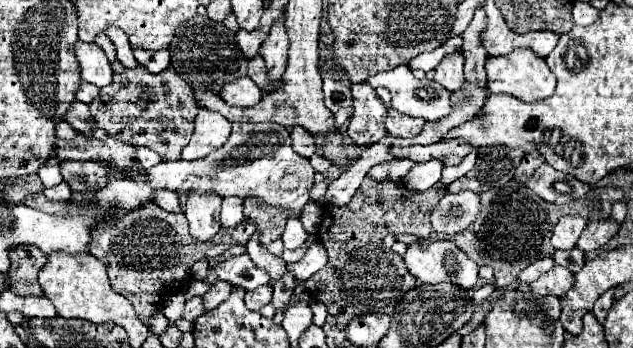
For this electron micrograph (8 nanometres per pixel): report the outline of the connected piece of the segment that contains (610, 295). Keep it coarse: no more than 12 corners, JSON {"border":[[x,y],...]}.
{"border":[[614,290],[604,292],[594,304],[594,316],[604,324],[614,302]]}

